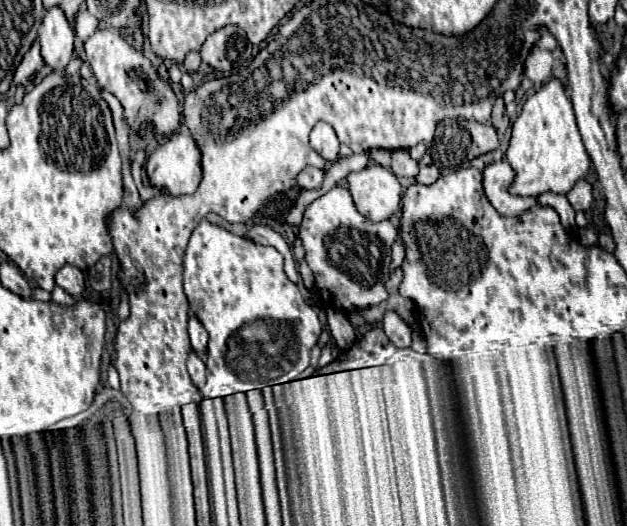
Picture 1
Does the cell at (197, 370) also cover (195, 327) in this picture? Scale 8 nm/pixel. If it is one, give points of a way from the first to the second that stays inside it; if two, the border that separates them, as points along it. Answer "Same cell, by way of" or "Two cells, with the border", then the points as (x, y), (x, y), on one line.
Two cells, with the border (192, 350), (202, 360), (205, 361)

